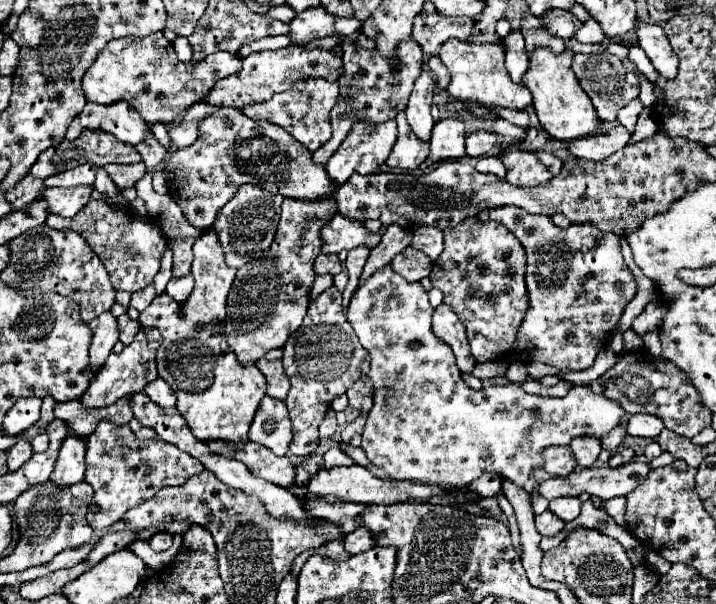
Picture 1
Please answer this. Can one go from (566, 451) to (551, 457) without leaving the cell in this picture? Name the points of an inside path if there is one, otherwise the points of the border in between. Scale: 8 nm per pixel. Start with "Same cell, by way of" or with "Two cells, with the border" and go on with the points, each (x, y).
Same cell, by way of (557, 452)

